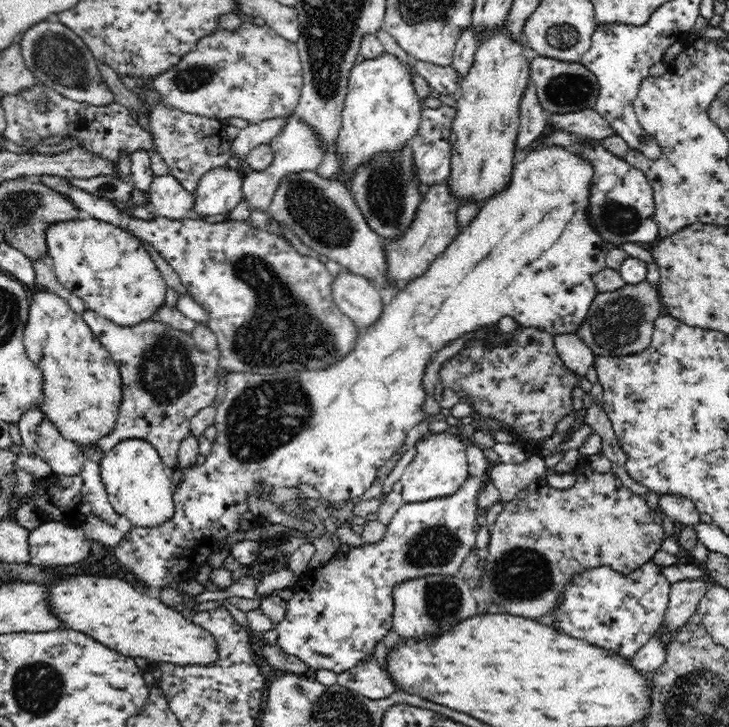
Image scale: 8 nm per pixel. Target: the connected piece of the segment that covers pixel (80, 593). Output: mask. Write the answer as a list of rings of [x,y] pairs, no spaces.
[[[74,576],[50,584],[49,604],[63,628],[78,628],[94,640],[129,658],[144,658],[151,664],[209,667],[218,660],[215,638],[200,624],[184,618],[168,603],[148,597],[128,581],[100,576]]]

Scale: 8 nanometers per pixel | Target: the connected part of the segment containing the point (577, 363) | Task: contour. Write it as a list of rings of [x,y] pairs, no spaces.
[[[556,334],[554,344],[558,344],[558,355],[562,363],[578,376],[588,376],[596,355],[577,334]]]

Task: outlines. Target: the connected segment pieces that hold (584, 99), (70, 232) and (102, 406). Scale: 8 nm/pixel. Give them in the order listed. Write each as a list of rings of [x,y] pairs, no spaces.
[[[532,54],[530,59],[530,79],[536,87],[541,107],[548,113],[580,112],[586,108],[595,108],[596,98],[600,94],[600,84],[594,73],[580,63],[564,63]]]
[[[90,218],[50,224],[45,236],[48,259],[58,282],[82,298],[86,309],[119,327],[134,327],[153,319],[164,305],[167,285],[150,254],[132,233]]]
[[[48,290],[37,292],[29,308],[29,320],[23,332],[23,343],[29,359],[42,371],[43,400],[39,407],[64,438],[86,448],[115,427],[122,402],[121,372],[104,345],[83,320],[83,316],[76,314],[64,298]]]

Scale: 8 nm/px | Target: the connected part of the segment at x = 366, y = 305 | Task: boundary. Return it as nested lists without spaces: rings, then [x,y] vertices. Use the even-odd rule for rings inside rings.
[[[342,270],[332,278],[331,294],[338,309],[345,313],[357,328],[374,325],[385,305],[380,292],[370,280],[357,273]]]

